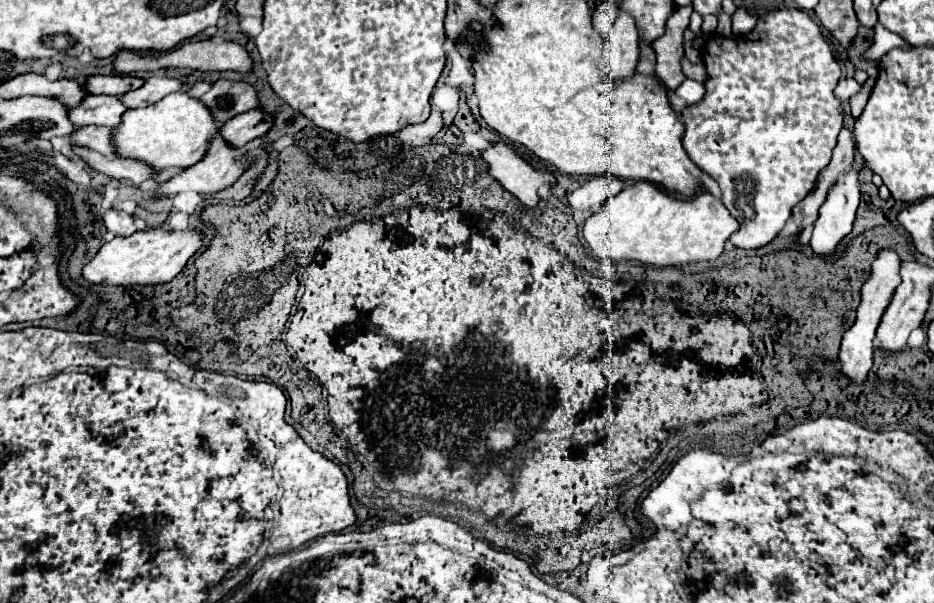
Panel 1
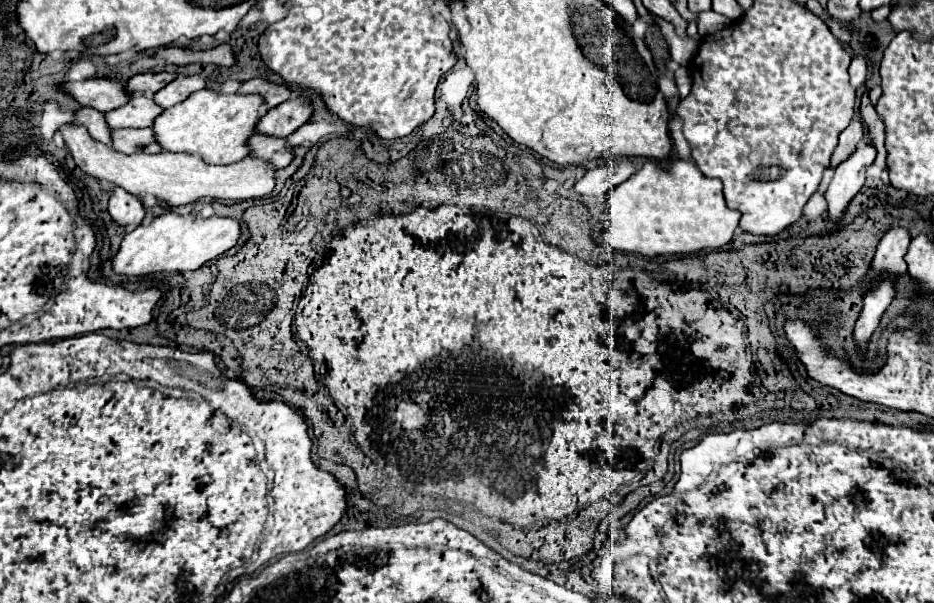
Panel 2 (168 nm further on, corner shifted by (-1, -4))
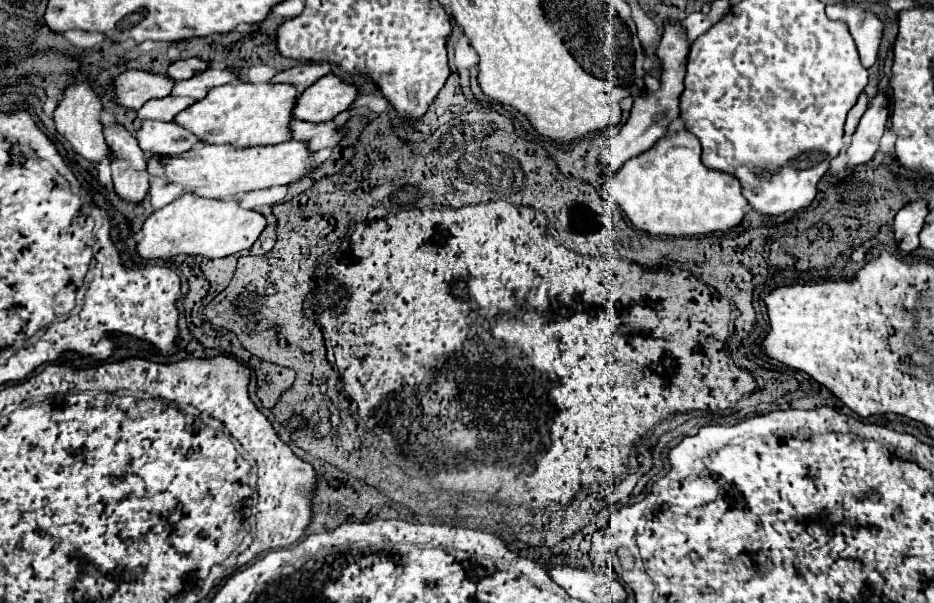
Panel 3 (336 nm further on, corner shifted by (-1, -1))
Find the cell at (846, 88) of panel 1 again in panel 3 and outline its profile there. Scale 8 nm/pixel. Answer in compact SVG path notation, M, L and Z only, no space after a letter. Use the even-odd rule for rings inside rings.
M827 5L827 17L845 21L849 25L849 31L857 43L861 63L863 67L871 67L877 61L877 51L883 35L883 21L871 13L869 9L861 9L859 5Z

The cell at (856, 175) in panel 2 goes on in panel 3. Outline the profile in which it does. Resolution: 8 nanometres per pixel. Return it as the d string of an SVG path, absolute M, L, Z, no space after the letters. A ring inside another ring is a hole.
M877 91L853 135L851 147L847 151L849 165L861 165L871 161L871 157L879 149L879 139L883 135L887 117L889 117L889 95L887 91Z

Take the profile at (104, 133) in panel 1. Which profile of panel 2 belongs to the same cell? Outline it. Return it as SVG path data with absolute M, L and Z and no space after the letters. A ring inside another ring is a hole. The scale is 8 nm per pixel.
M127 128L127 130L111 130L111 148L121 154L157 154L159 146L153 140L153 132L149 128Z

